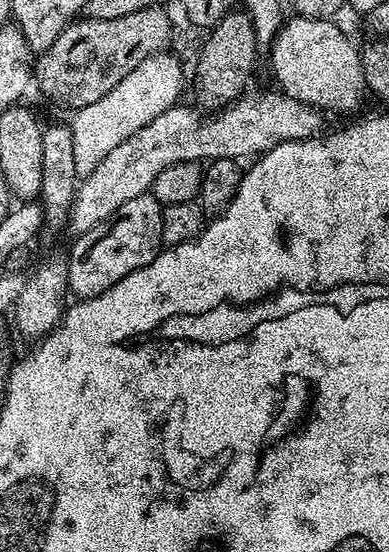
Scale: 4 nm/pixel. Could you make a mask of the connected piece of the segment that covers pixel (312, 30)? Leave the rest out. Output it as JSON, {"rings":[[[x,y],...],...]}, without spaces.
{"rings":[[[290,16],[276,34],[276,40],[271,45],[273,51],[273,73],[277,76],[280,92],[288,97],[294,97],[314,105],[316,109],[328,111],[334,109],[337,113],[349,113],[361,101],[361,96],[366,96],[365,76],[361,66],[361,50],[337,26],[338,22],[324,17],[299,17]]]}

